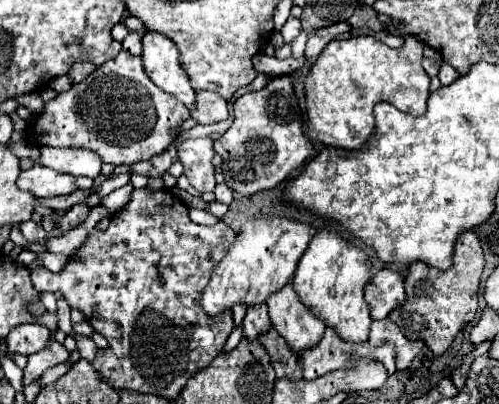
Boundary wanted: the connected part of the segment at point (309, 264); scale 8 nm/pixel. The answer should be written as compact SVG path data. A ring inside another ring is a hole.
M325 229L311 239L305 255L297 265L293 285L297 297L303 301L305 307L311 307L311 313L315 317L319 317L327 327L335 329L335 333L339 333L343 341L359 343L367 341L371 327L369 307L363 299L365 285L371 281L369 269L371 263L359 247L343 241L335 231Z

